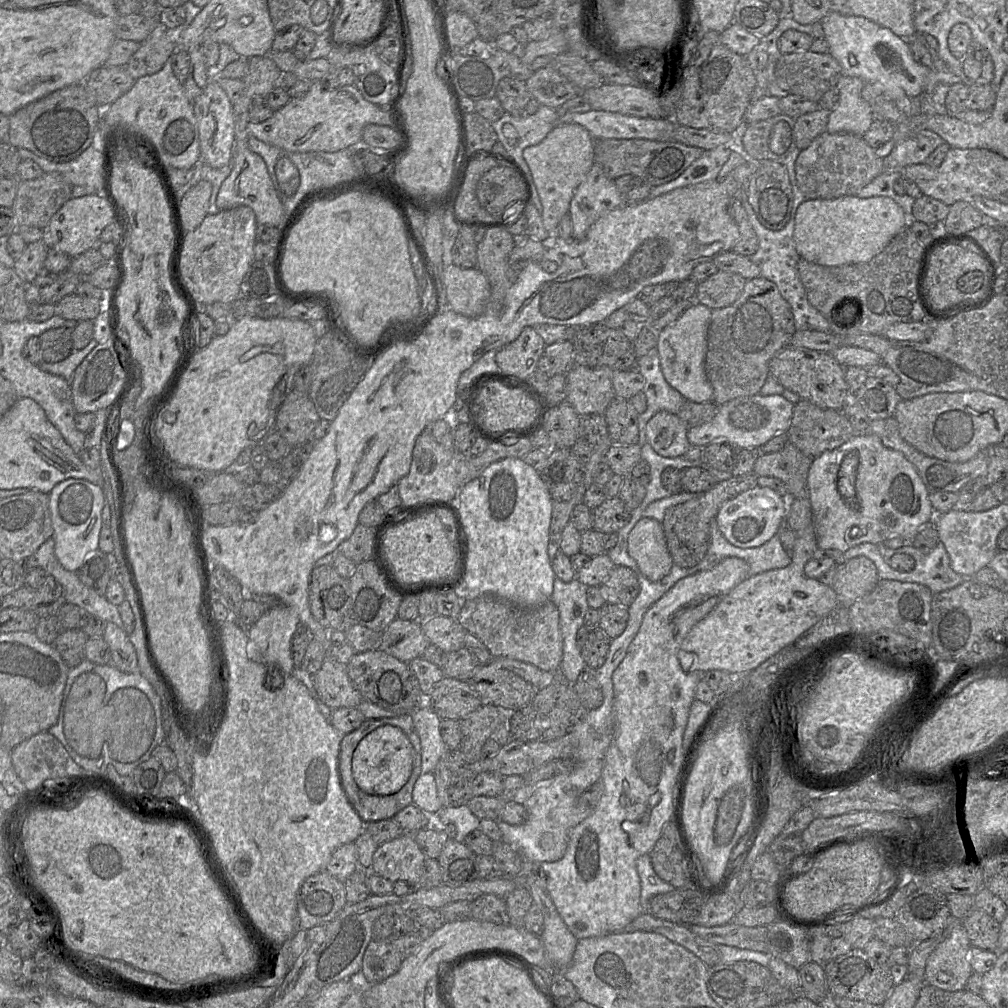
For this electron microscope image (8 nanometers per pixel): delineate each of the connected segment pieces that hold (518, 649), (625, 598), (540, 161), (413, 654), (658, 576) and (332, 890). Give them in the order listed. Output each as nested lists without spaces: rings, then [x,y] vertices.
[[[495,595],[464,598],[457,621],[464,630],[482,641],[492,658],[512,658],[532,664],[544,673],[559,671],[563,659],[563,638],[559,611],[551,601],[522,609]]]
[[[616,566],[599,588],[606,604],[624,607],[631,605],[639,594],[637,576],[625,566]]]
[[[558,124],[539,144],[525,148],[523,157],[543,206],[544,227],[549,235],[555,235],[560,220],[569,213],[575,190],[595,163],[595,140],[579,124]]]
[[[397,617],[381,635],[380,649],[406,663],[422,657],[430,644],[420,620],[403,620]]]
[[[642,517],[635,524],[628,536],[627,550],[651,582],[662,580],[672,568],[664,530],[656,519]]]
[[[326,871],[306,878],[297,896],[298,929],[308,930],[329,923],[346,904],[343,882]]]

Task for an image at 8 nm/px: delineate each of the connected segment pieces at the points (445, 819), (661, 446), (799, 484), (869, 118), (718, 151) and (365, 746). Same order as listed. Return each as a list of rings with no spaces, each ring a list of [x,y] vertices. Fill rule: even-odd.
[[[467,805],[445,806],[437,815],[430,816],[429,827],[442,830],[442,826],[453,824],[456,827],[454,839],[458,842],[464,842],[471,832],[479,829],[479,822],[480,819],[473,815]]]
[[[659,411],[646,424],[646,442],[663,457],[683,457],[690,447],[687,431],[677,414]]]
[[[789,442],[780,451],[761,453],[754,463],[753,474],[782,481],[787,488],[788,498],[806,498],[812,459]]]
[[[841,75],[836,88],[839,100],[829,112],[826,131],[830,134],[851,133],[863,136],[874,121],[872,106],[862,97],[865,82],[857,77]]]
[[[718,146],[713,150],[704,150],[702,156],[691,163],[680,176],[668,183],[652,187],[647,199],[653,199],[677,188],[716,180],[733,147],[735,146]]]
[[[382,726],[366,735],[357,745],[352,757],[352,775],[358,787],[371,796],[396,794],[412,772],[412,746],[397,727]]]

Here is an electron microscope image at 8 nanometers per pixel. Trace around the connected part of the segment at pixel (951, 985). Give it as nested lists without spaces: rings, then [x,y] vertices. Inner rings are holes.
[[[960,924],[928,957],[924,973],[925,984],[950,992],[964,990],[973,973],[970,953],[967,932]]]

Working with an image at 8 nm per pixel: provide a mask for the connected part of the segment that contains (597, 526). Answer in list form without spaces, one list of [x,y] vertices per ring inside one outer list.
[[[607,497],[593,509],[593,529],[599,533],[617,533],[630,518],[630,510],[619,497]]]

